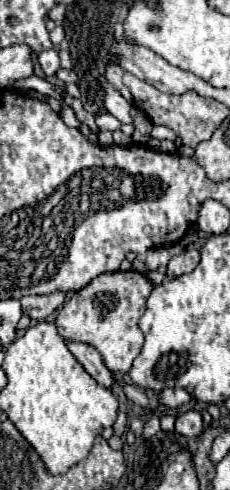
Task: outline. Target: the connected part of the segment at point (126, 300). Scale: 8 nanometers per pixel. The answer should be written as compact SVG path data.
M136 270L100 274L86 288L74 292L60 308L56 316L58 332L62 338L96 346L110 372L126 374L132 366L132 360L144 346L144 334L138 328L138 320L144 314L152 288L154 284L148 280L148 276Z

